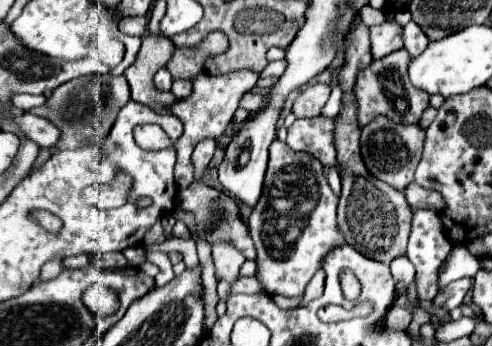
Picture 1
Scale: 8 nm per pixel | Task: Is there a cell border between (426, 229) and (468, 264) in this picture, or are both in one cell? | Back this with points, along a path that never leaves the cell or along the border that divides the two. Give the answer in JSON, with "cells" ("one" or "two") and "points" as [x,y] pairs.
{"cells":"two","points":[[440,287],[439,272],[441,271],[441,268],[443,268],[443,264],[447,261],[448,255],[450,254],[450,251],[453,249],[454,245]]}

